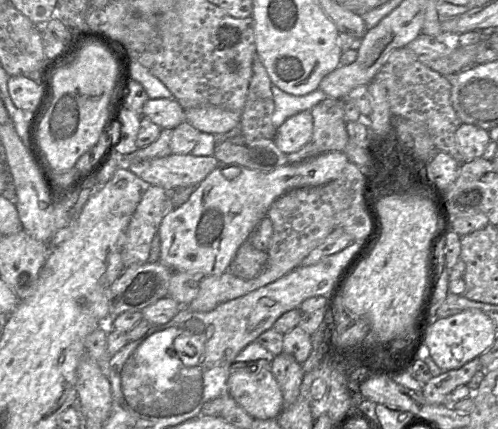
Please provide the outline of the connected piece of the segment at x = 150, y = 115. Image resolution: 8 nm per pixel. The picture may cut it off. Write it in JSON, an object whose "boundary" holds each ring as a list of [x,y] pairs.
{"boundary":[[[149,98],[143,106],[143,116],[162,129],[174,129],[186,121],[185,109],[175,98]]]}

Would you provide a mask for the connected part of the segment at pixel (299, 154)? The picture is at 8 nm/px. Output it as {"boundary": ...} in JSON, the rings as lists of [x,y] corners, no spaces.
{"boundary":[[[327,97],[311,109],[313,117],[313,133],[307,144],[300,150],[287,155],[288,163],[299,164],[320,154],[340,151],[343,152],[348,143],[348,133],[345,125],[345,103],[343,99]]]}

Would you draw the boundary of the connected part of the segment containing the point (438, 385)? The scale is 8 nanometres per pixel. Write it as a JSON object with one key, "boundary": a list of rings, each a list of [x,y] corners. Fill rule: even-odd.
{"boundary":[[[479,357],[475,358],[459,369],[443,372],[432,377],[422,390],[423,397],[433,405],[445,404],[445,398],[461,385],[467,385],[477,371],[481,369]]]}

